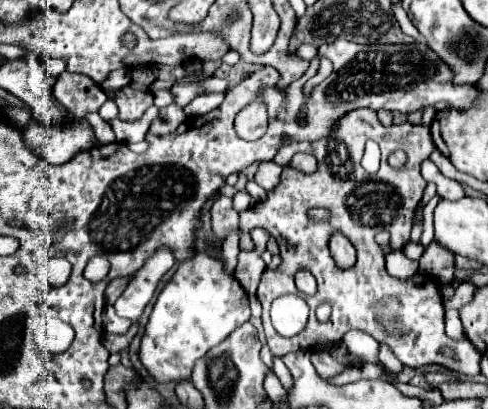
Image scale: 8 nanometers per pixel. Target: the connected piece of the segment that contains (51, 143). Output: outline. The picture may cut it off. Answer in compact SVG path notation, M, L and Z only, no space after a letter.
M81 119L81 123L85 123L85 127L47 129L41 127L41 123L31 121L23 133L25 147L51 165L65 163L79 151L89 149L89 135L93 135L93 129L85 119Z

